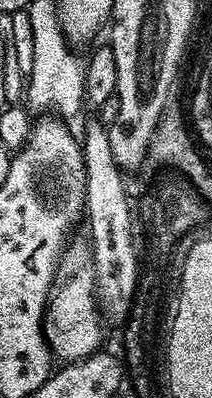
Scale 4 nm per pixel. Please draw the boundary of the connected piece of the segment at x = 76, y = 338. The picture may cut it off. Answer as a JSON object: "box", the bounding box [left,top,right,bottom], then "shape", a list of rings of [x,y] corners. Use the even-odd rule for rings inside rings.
{"box":[44,243,104,361],"shape":[[[67,243],[58,261],[54,286],[46,306],[44,331],[50,351],[59,361],[82,360],[99,351],[102,344],[104,321],[98,310],[98,297],[94,286],[94,254],[89,243]]]}

